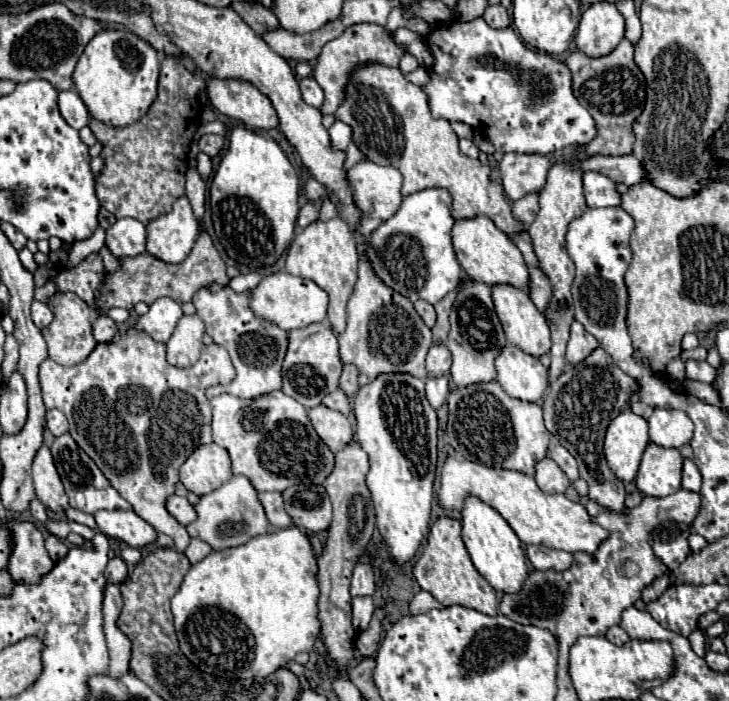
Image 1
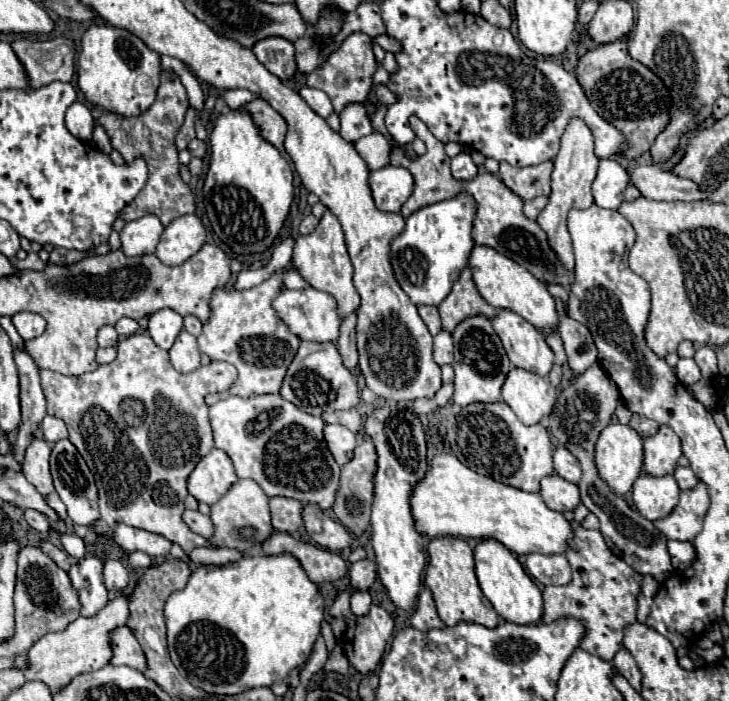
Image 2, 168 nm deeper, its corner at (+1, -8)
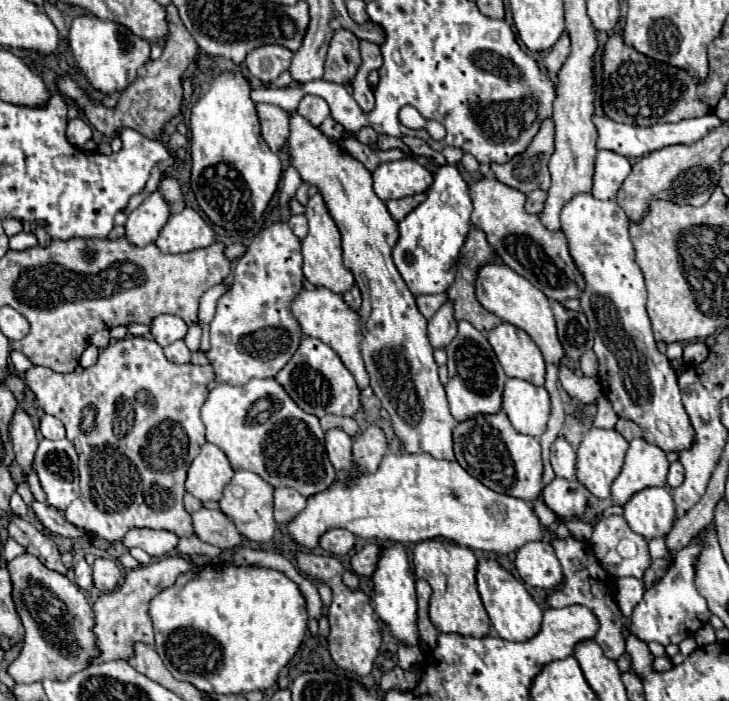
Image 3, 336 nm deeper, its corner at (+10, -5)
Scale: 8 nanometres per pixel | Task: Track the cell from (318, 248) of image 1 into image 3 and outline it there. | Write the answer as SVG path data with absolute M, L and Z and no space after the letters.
M314 195L308 199L306 205L306 219L310 225L308 235L302 239L302 257L304 257L304 277L312 283L312 285L322 285L328 287L334 293L346 293L352 289L354 285L354 277L352 273L342 265L342 249L340 249L340 231L334 223L334 219L330 217L328 209L324 207L324 201L320 195Z

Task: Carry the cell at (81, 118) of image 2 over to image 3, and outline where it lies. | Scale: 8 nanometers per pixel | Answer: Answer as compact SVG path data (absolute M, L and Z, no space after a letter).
M82 117L70 119L68 129L66 129L66 137L74 147L82 147L86 141L92 139L92 127Z

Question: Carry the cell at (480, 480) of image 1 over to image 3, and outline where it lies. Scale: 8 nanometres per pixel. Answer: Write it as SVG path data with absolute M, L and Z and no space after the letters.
M388 453L376 473L358 477L352 487L348 487L344 481L336 481L328 491L322 491L320 495L308 499L306 509L300 511L300 515L296 515L292 523L288 523L288 533L300 547L314 549L320 535L332 527L348 529L350 533L370 541L392 539L400 543L420 543L426 539L444 537L476 551L492 551L504 555L518 551L530 541L542 541L544 537L542 523L534 513L532 503L518 497L500 495L468 475L456 461L438 461L428 453Z

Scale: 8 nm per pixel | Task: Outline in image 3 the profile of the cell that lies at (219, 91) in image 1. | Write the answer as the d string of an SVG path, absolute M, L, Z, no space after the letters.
M256 103L258 119L262 123L262 137L268 143L268 147L278 153L280 147L284 147L288 139L288 113L276 105L268 103Z

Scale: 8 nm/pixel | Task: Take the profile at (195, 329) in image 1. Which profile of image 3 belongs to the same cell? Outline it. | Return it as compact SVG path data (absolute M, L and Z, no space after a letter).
M182 339L170 343L164 349L164 353L166 353L166 359L172 363L188 363L190 361L190 349L186 347L186 343Z

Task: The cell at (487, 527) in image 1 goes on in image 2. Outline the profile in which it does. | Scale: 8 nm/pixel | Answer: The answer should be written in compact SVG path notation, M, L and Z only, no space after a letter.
M479 540L475 544L475 570L481 584L483 594L493 604L495 612L505 620L513 624L541 624L543 618L543 598L541 590L533 584L533 580L525 574L523 566L515 558L513 552L509 552L501 542L497 540Z

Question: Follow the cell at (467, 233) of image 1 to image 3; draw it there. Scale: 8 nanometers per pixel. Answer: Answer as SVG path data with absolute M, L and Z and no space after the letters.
M486 263L486 265L482 265L478 269L478 277L476 277L476 299L480 301L480 305L484 309L492 311L502 321L512 323L512 325L524 329L532 337L532 341L540 347L544 359L548 363L560 365L560 361L564 357L564 351L562 351L560 341L556 337L556 325L554 325L554 315L552 315L550 301L528 279L524 279L522 275L518 275L516 271L512 271L504 263Z

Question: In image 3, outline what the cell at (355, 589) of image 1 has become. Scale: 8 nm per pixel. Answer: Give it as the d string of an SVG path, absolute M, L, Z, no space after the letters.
M370 543L362 551L356 551L350 559L352 571L360 577L370 577L372 571L376 569L376 555L378 555L378 545L376 543Z

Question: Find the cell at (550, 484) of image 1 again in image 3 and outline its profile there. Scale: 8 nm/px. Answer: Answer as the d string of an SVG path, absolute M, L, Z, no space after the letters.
M554 477L542 491L544 503L560 517L560 519L574 519L582 517L586 509L586 497L580 491L578 481L566 481Z

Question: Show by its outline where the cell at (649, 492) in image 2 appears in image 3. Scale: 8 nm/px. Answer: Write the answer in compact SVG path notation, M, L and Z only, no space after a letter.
M646 487L624 505L628 525L646 539L664 537L674 525L674 503L666 487Z

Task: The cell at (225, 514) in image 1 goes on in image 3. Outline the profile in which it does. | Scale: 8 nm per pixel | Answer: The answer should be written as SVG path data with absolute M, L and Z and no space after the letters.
M236 471L234 479L226 485L224 495L220 499L220 511L236 525L236 529L248 539L258 545L268 543L276 531L276 521L272 517L272 491L264 479L250 471Z

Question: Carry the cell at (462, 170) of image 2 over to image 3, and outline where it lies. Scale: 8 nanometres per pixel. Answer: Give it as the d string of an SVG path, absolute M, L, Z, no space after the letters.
M442 165L436 171L436 185L430 187L428 199L398 223L400 237L392 249L394 265L414 297L444 293L452 285L458 253L470 231L470 213L472 201L468 195L468 185L458 167Z

